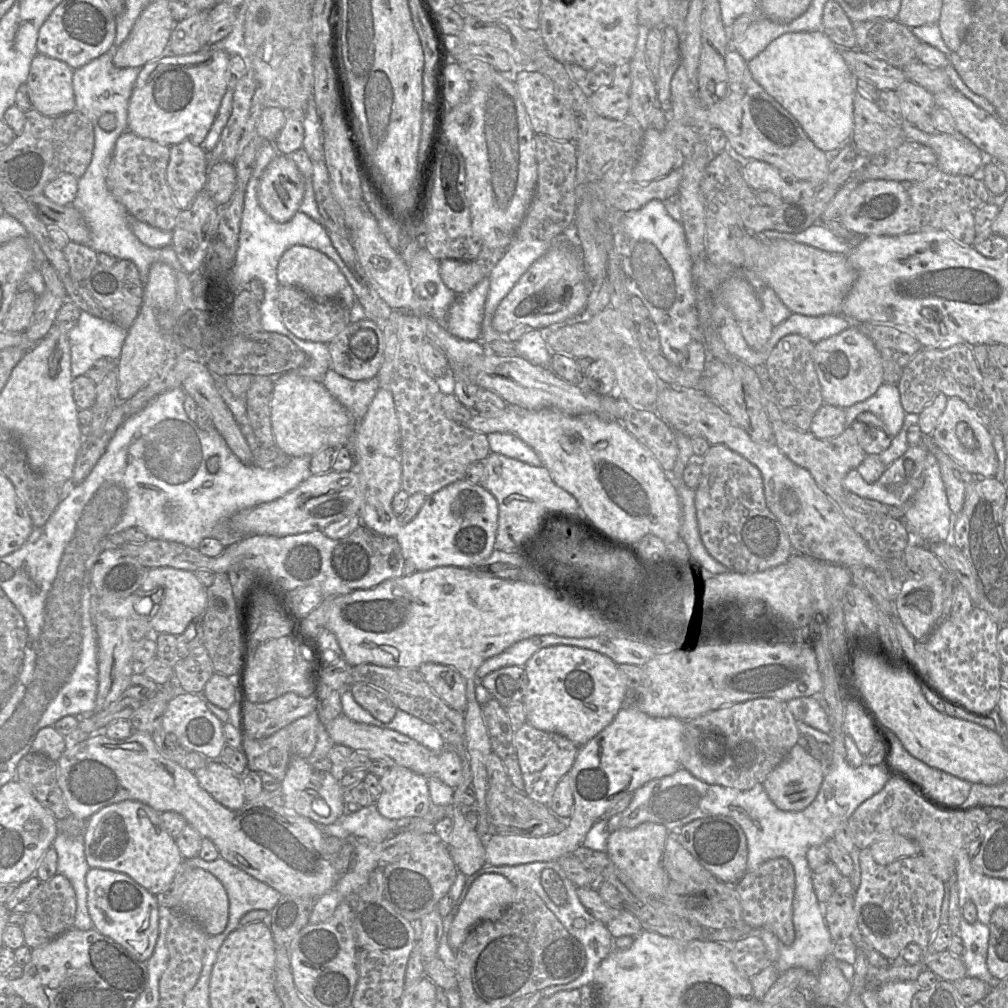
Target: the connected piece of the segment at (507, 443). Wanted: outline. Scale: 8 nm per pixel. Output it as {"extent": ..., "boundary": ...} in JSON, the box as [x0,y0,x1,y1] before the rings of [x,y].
{"extent":[487,432,542,467],"boundary":[[[494,432],[487,434],[487,440],[492,453],[514,458],[534,467],[542,466],[536,452],[514,434]]]}

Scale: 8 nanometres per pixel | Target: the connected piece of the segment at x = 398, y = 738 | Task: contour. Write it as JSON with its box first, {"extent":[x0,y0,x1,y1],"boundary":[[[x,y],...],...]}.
{"extent":[325,714,462,788],"boundary":[[[340,714],[330,721],[325,729],[334,744],[344,745],[355,752],[366,754],[371,760],[378,760],[390,767],[406,767],[426,778],[436,777],[442,782],[456,788],[461,781],[462,760],[453,749],[445,748],[441,752],[434,752],[418,743],[416,740],[391,729],[382,729],[373,725],[358,723]]]}

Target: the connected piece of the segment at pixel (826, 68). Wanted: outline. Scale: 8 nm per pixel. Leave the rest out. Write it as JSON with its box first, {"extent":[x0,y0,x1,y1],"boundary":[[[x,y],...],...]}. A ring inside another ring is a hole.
{"extent":[748,29,857,154],"boundary":[[[822,29],[786,33],[748,62],[752,77],[786,109],[820,150],[831,154],[851,141],[857,78]]]}

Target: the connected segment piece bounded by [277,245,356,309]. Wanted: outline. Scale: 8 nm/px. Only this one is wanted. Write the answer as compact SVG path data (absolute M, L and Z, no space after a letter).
M294 245L282 254L277 279L279 285L297 287L315 300L336 300L349 309L356 301L352 288L338 266L324 253L306 246Z

